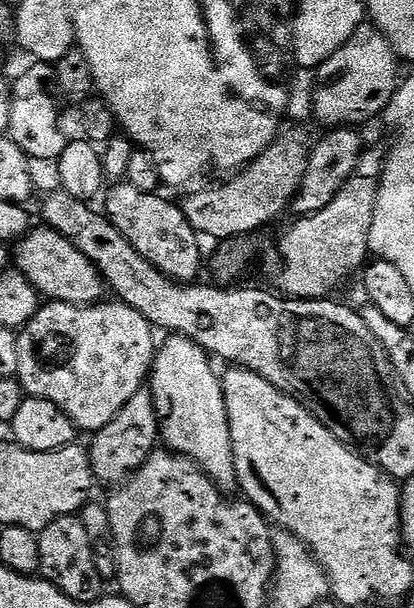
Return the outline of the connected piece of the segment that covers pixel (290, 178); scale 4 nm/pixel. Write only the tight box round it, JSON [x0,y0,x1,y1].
[182,126,310,242]

